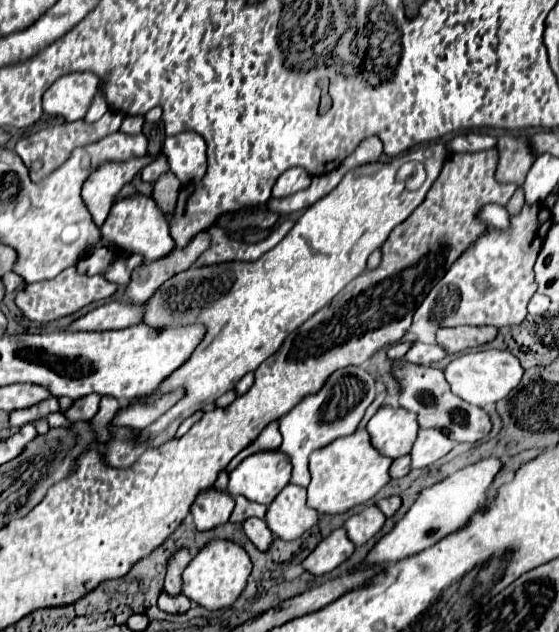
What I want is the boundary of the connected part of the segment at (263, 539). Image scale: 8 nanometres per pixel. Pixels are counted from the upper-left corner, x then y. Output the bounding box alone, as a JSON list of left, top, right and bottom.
[242,517,274,551]

